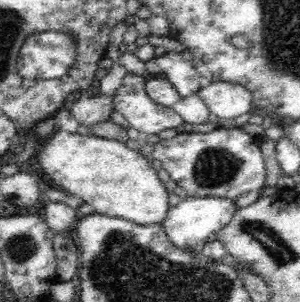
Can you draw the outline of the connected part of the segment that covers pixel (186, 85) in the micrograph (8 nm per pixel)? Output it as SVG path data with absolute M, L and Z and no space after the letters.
M174 51L147 60L145 70L148 76L164 73L181 97L188 97L192 93L196 95L200 88L208 84L208 80L193 67L192 61L184 60L180 53Z

